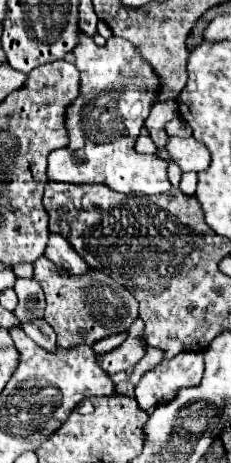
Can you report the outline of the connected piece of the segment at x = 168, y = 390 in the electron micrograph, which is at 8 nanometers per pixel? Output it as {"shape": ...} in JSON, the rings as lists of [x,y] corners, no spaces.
{"shape":[[[184,351],[172,359],[162,359],[154,369],[150,369],[142,375],[142,379],[134,391],[136,401],[144,411],[150,413],[162,399],[172,399],[172,395],[180,387],[198,385],[202,381],[202,371],[204,371],[204,361],[202,361],[202,353],[198,353],[198,351]]]}

